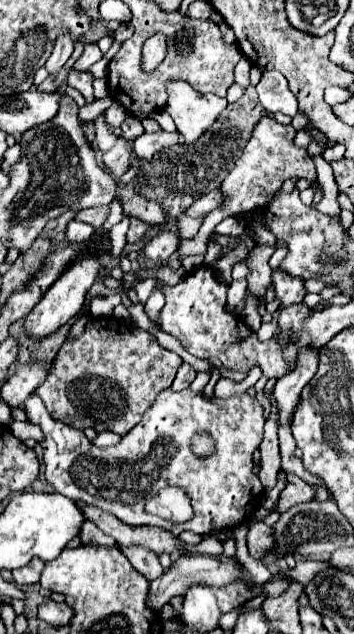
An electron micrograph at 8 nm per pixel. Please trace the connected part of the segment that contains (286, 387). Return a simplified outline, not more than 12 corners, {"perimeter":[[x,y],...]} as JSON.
{"perimeter":[[318,352],[302,356],[274,388],[278,428],[290,424],[302,388],[318,366]]}

